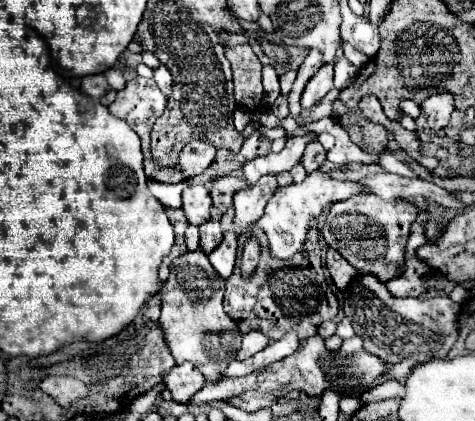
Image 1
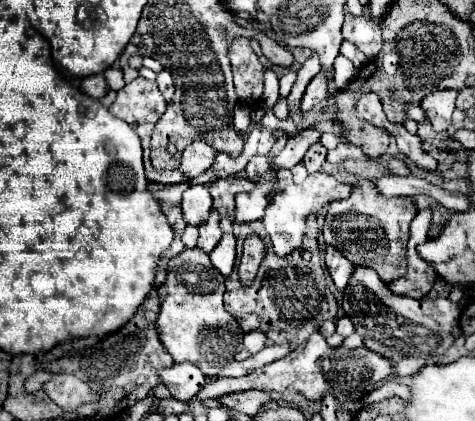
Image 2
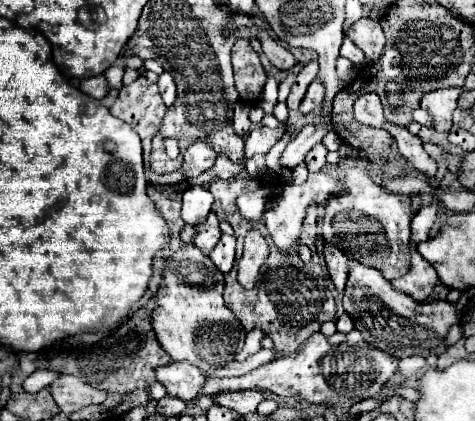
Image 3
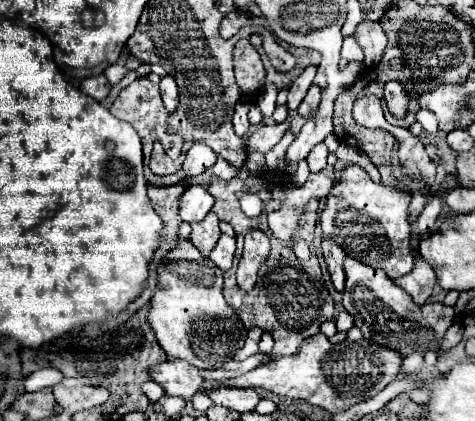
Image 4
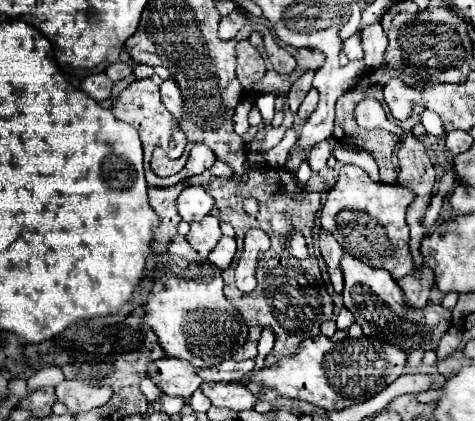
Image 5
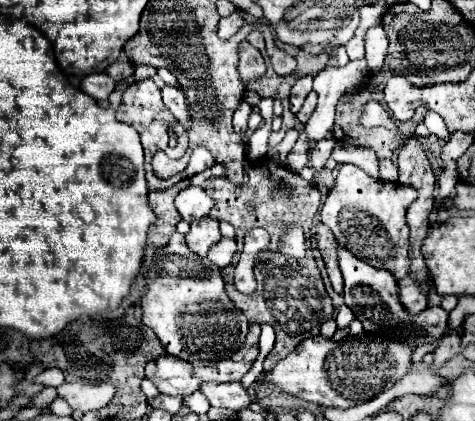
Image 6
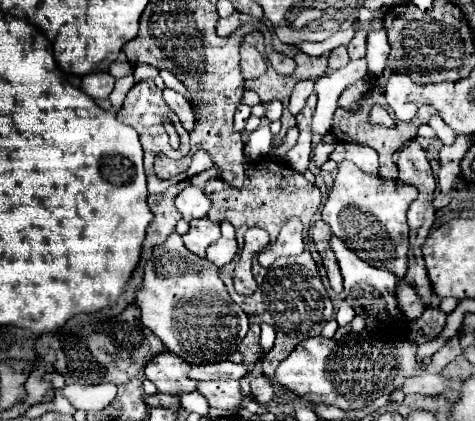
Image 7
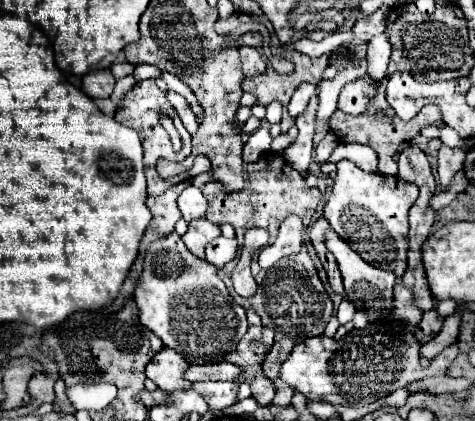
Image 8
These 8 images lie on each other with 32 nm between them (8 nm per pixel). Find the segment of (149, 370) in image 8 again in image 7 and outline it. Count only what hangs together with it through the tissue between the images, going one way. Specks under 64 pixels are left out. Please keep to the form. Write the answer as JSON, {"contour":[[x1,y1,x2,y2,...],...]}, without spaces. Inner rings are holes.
{"contour":[[162,352,146,364,146,378,152,380,160,392,172,396,196,390,198,380,188,378,188,372,190,364,180,360,180,356,172,356,172,352]]}

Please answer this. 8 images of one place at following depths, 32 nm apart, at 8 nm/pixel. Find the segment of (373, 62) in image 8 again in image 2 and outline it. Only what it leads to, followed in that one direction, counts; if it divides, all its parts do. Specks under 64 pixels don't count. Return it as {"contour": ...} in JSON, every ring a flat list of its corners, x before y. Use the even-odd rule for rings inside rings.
{"contour":[[344,6,344,26,342,26,344,40,352,42,358,50,362,50,370,60,376,58,376,54,382,48,382,34,380,26,372,20,356,20]]}

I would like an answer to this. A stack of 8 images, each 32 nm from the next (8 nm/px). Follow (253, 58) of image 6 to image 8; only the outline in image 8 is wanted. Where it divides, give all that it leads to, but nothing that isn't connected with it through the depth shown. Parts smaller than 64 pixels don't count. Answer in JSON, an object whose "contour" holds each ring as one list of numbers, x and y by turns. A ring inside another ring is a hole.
{"contour":[[240,46,240,56,242,56,242,72,244,76,260,76,266,70,266,64,260,56,260,52,252,46]]}

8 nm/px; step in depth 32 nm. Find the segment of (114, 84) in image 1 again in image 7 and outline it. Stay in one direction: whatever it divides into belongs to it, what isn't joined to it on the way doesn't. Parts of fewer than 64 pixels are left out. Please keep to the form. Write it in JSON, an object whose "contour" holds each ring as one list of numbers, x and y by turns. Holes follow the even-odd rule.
{"contour":[[114,62,114,64,110,66,108,72,118,80,118,78,124,78,124,76,132,74,132,70,134,70,134,66,128,64,128,62]]}

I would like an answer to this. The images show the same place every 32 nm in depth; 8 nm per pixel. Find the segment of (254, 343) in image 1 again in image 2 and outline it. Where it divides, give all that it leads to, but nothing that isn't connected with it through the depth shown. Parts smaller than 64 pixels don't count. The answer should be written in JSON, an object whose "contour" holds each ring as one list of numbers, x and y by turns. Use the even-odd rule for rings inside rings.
{"contour":[[260,330,248,332,248,334,244,336,244,346,242,346,242,350,236,354,236,360,244,360,244,358,260,352,260,350,266,346,266,340,268,340,268,338,266,338]]}

